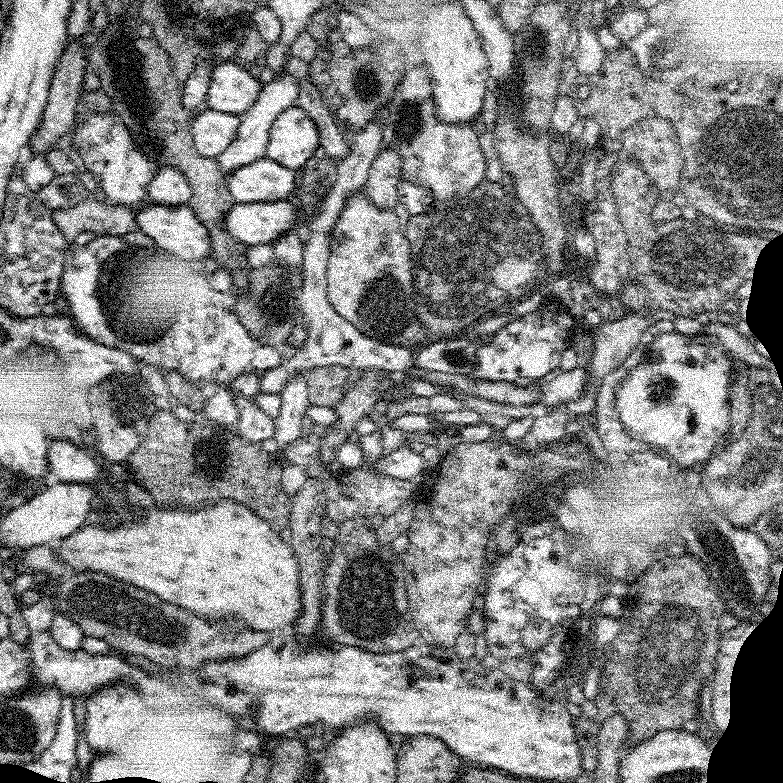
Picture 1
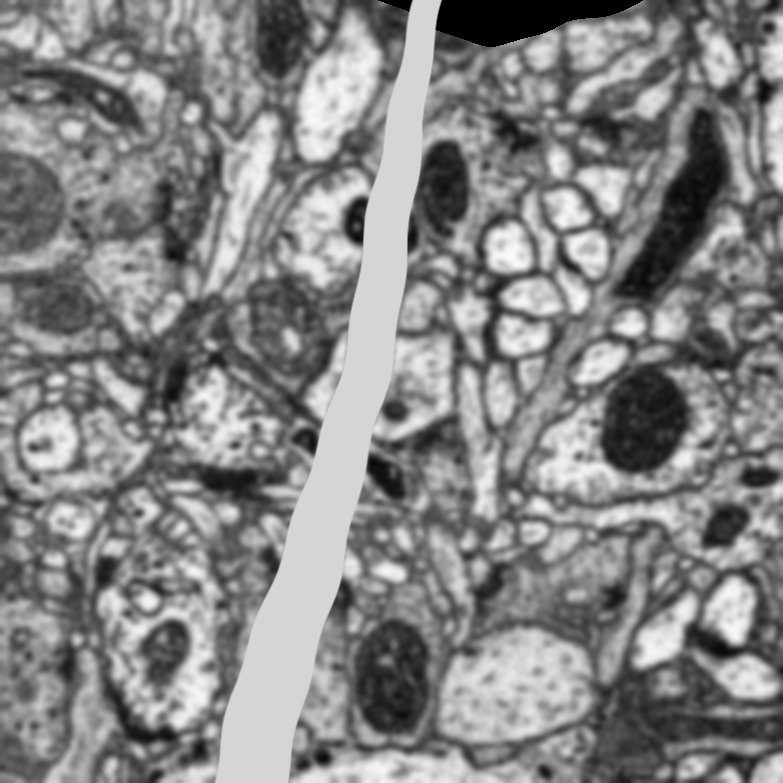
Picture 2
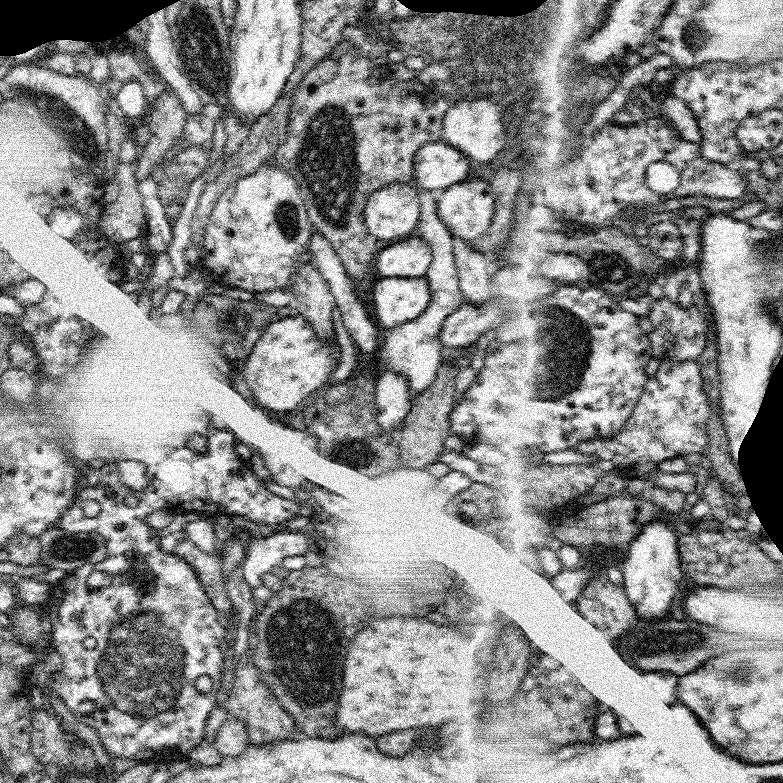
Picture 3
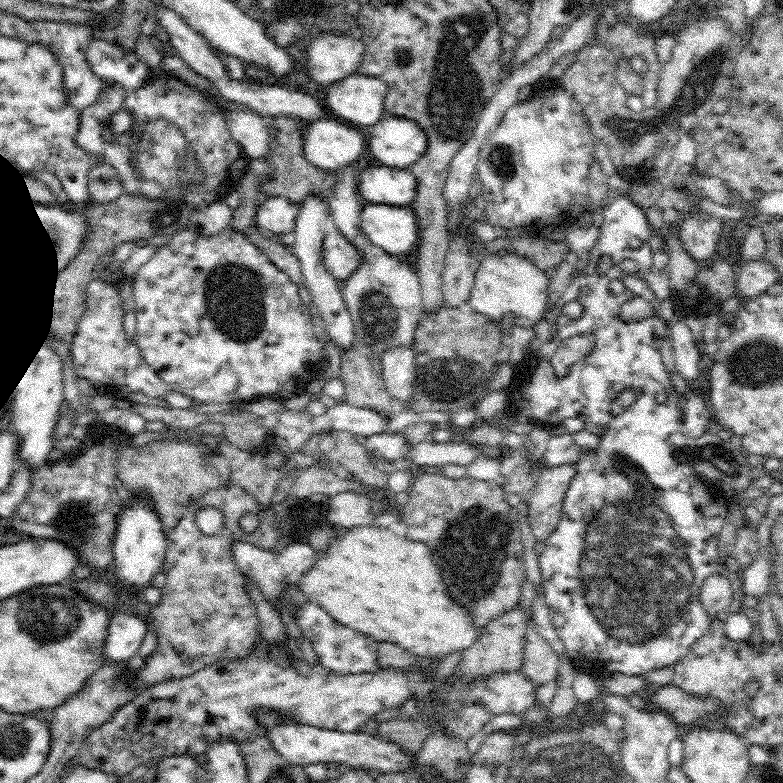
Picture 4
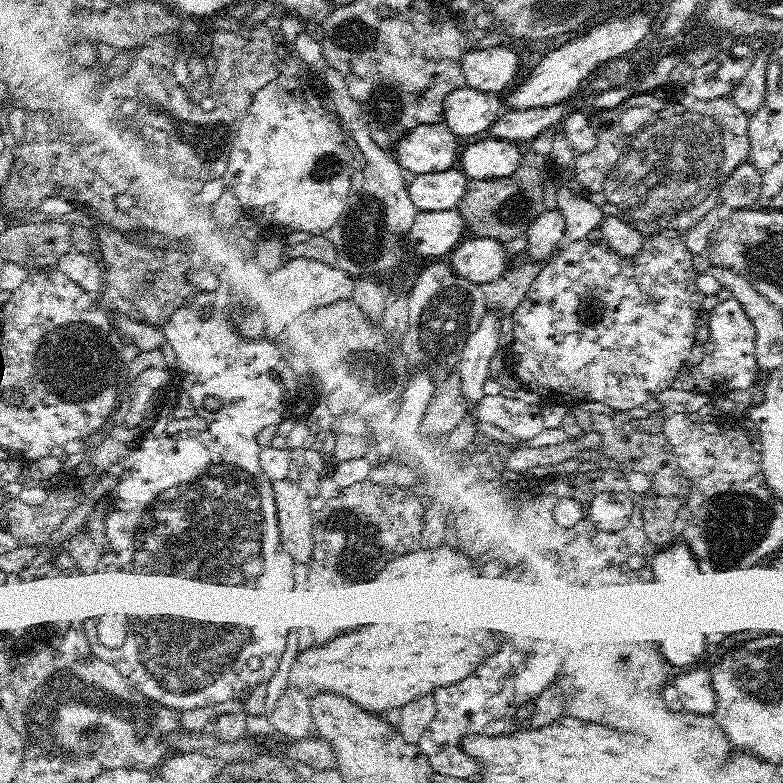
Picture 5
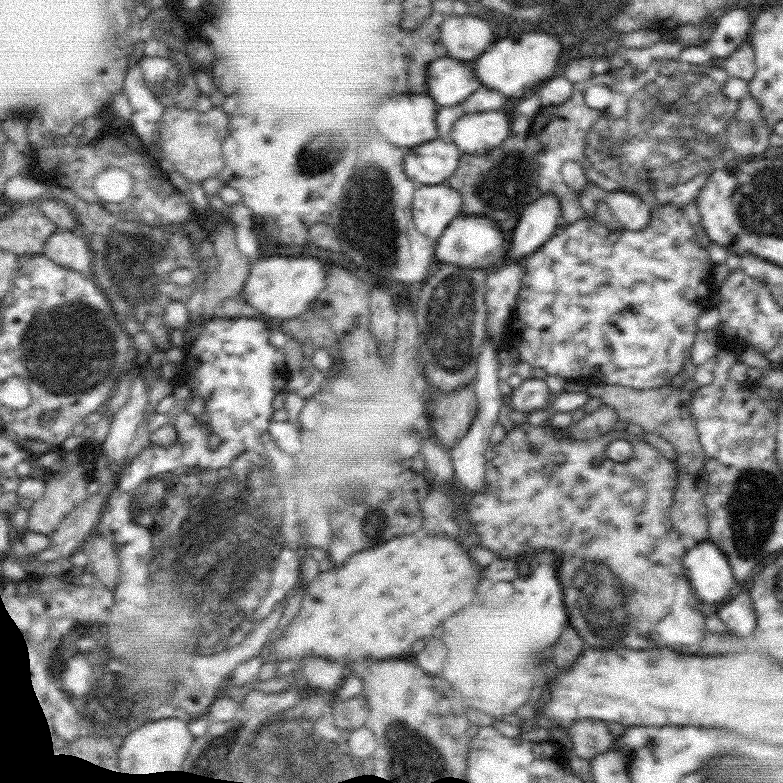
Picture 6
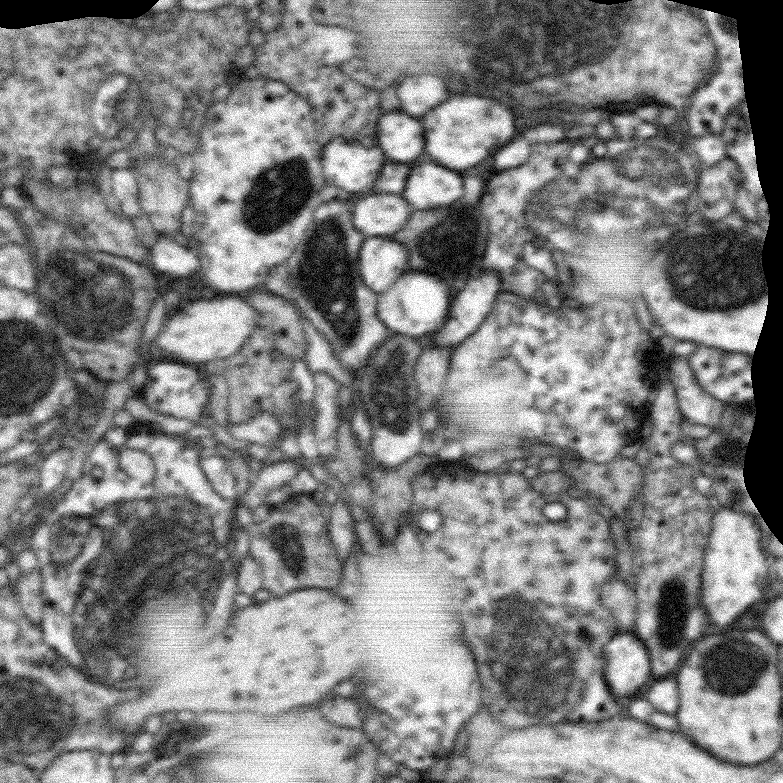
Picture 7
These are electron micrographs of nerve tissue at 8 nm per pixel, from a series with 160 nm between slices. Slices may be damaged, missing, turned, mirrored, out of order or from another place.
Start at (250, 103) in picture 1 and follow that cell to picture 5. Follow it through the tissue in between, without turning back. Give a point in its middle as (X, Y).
(466, 111)

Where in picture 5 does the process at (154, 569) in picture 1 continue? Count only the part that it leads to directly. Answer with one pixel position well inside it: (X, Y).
(419, 642)

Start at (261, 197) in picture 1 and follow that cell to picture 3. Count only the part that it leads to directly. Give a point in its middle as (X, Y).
(410, 258)

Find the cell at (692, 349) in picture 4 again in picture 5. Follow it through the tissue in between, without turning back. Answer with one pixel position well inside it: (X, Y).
(141, 391)

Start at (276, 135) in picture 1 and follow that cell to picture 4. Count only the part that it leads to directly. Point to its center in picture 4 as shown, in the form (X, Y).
(396, 141)

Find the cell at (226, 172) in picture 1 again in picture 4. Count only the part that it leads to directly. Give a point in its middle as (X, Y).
(310, 228)

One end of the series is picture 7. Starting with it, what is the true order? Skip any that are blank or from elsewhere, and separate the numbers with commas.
7, 6, 5, 4, 3, 2, 1

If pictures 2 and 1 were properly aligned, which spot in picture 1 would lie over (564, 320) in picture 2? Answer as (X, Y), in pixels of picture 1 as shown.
(240, 202)

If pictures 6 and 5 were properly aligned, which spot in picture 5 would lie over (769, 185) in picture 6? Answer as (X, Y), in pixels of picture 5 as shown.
(766, 227)

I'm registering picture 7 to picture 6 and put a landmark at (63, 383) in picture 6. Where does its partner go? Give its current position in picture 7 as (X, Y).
(4, 406)

